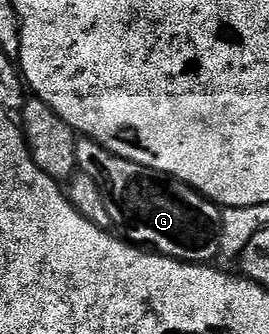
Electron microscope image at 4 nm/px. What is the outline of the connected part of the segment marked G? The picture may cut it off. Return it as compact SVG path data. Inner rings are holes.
M85 137L79 138L74 144L77 170L81 174L92 177L96 185L101 188L103 203L107 207L113 226L125 242L145 249L156 255L163 255L181 263L209 264L215 258L218 247L218 219L210 215L215 204L211 203L205 195L199 195L193 187L185 186L166 177L159 177L153 171L136 165L127 159L116 157L112 152L106 151L94 140Z

